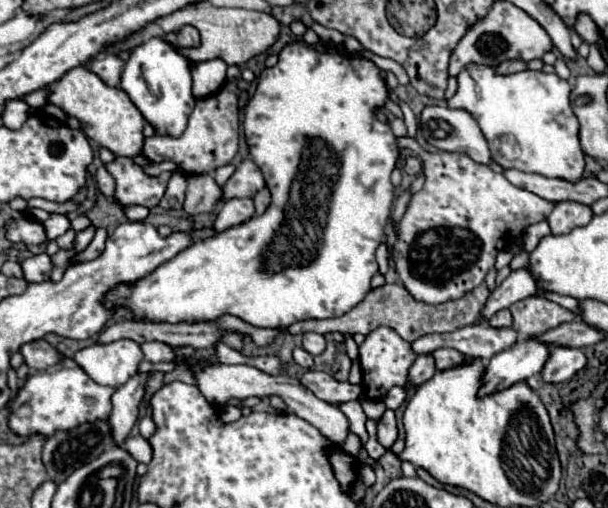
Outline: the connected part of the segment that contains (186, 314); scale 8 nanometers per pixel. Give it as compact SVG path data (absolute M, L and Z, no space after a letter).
M289 43L281 53L279 53L279 63L273 69L265 69L259 77L257 91L253 99L245 107L245 141L249 145L253 161L259 165L259 169L265 175L267 189L271 189L271 205L263 215L255 215L249 221L231 227L223 233L217 233L217 237L197 241L197 245L191 245L189 249L183 249L173 261L167 261L159 265L155 271L149 275L137 279L135 283L119 283L113 289L105 293L103 305L107 309L115 307L127 307L133 313L133 321L149 321L149 323L201 323L201 321L215 321L221 315L235 315L243 321L247 321L253 327L269 327L269 329L279 329L279 327L289 327L297 321L303 319L329 319L329 317L339 317L353 309L357 303L363 301L365 293L371 289L371 277L377 273L377 261L375 261L375 249L379 243L385 243L385 233L383 227L389 219L391 203L393 203L393 183L389 179L391 171L395 169L397 157L399 157L399 147L395 143L395 135L389 129L387 123L381 123L375 119L375 107L383 107L387 101L387 89L385 81L379 75L379 69L365 59L357 59L351 55L341 55L333 43L327 43L329 51L327 53L317 53L313 47L303 45L303 43Z

